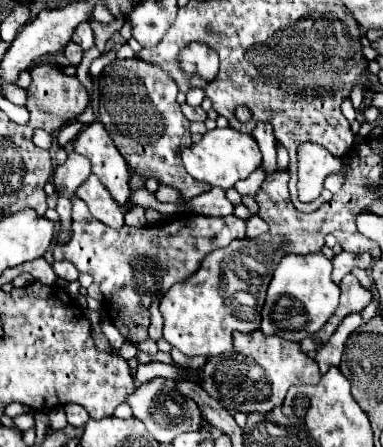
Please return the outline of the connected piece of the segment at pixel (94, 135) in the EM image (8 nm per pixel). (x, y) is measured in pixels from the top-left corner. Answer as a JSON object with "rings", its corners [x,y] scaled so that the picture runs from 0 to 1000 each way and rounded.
{"rings":[[[243,273],[217,286],[217,295],[196,309],[196,340],[238,358],[243,389],[290,430],[295,447],[316,465],[332,465],[342,447],[342,385],[264,273]]]}

